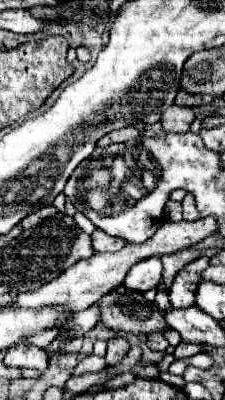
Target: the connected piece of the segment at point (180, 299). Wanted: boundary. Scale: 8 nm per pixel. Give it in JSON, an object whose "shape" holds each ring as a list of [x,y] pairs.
{"shape":[[[197,257],[195,261],[187,263],[173,279],[173,285],[169,289],[169,301],[175,309],[185,309],[195,303],[195,289],[199,273],[209,265],[209,257]]]}

